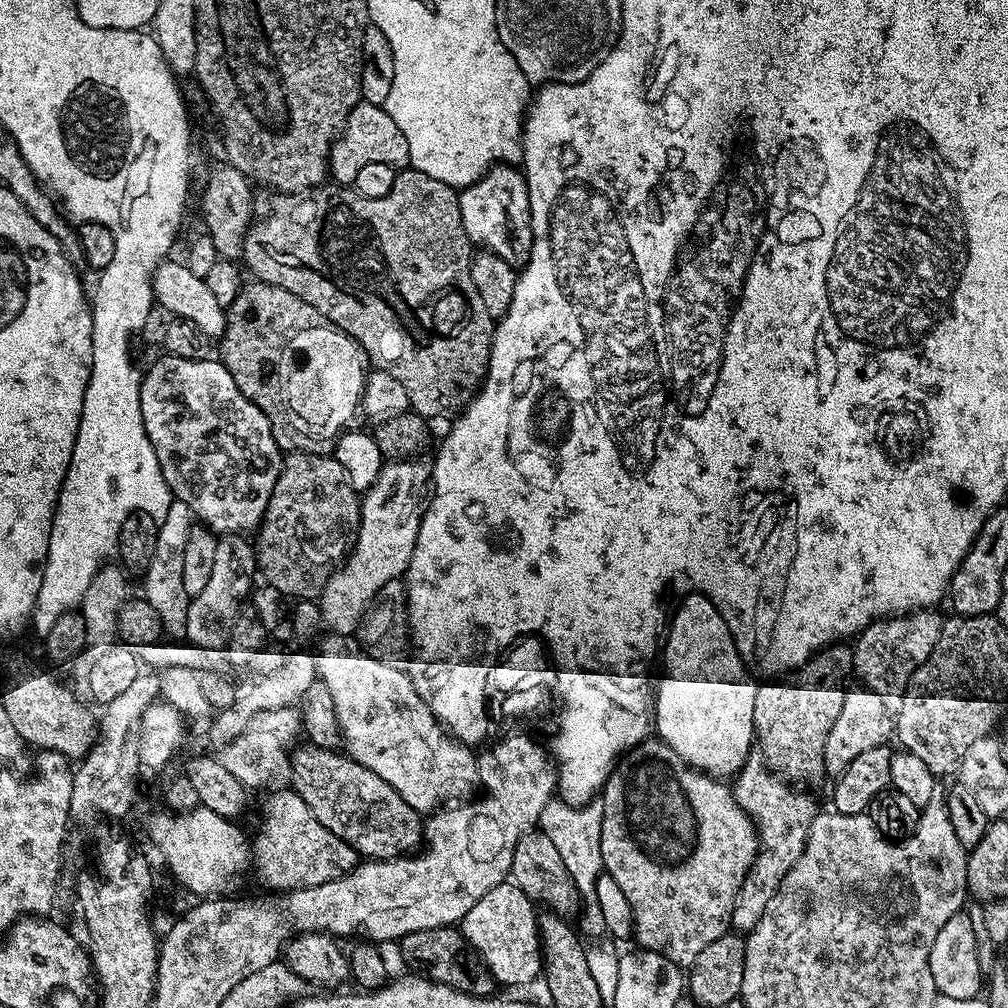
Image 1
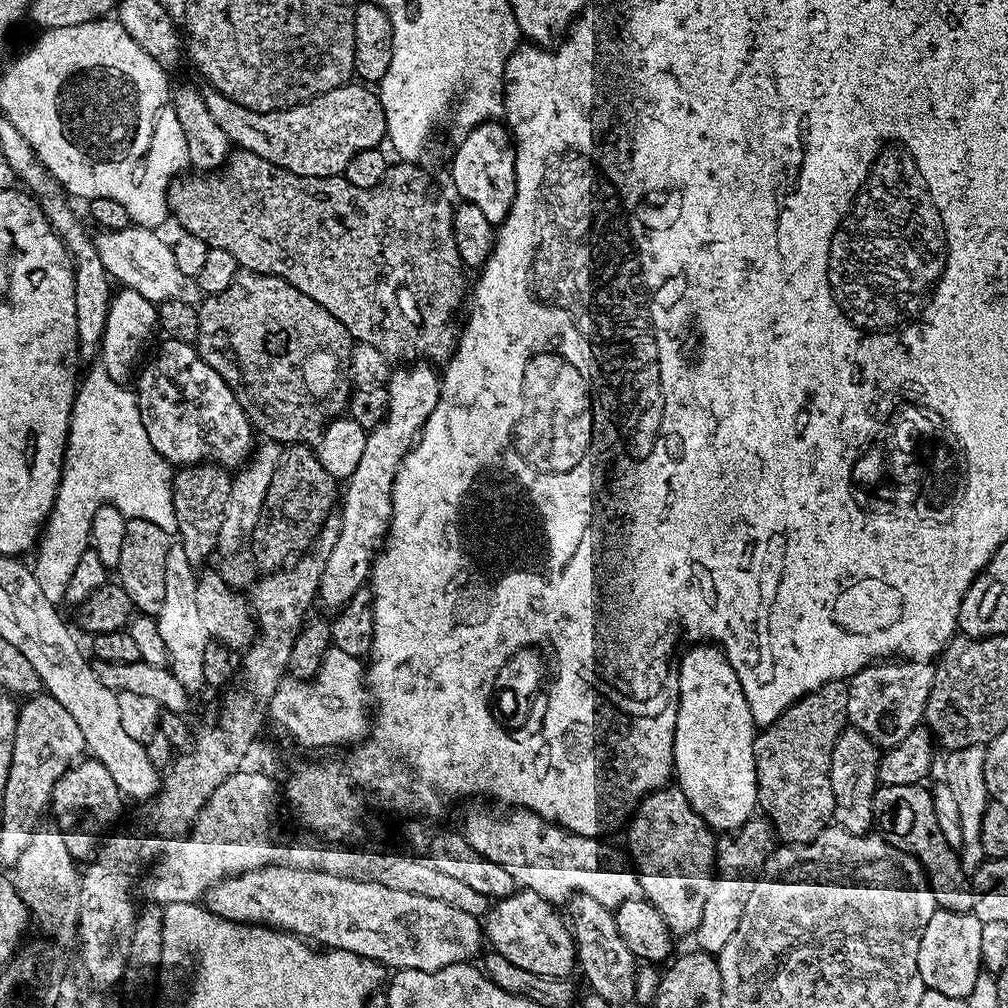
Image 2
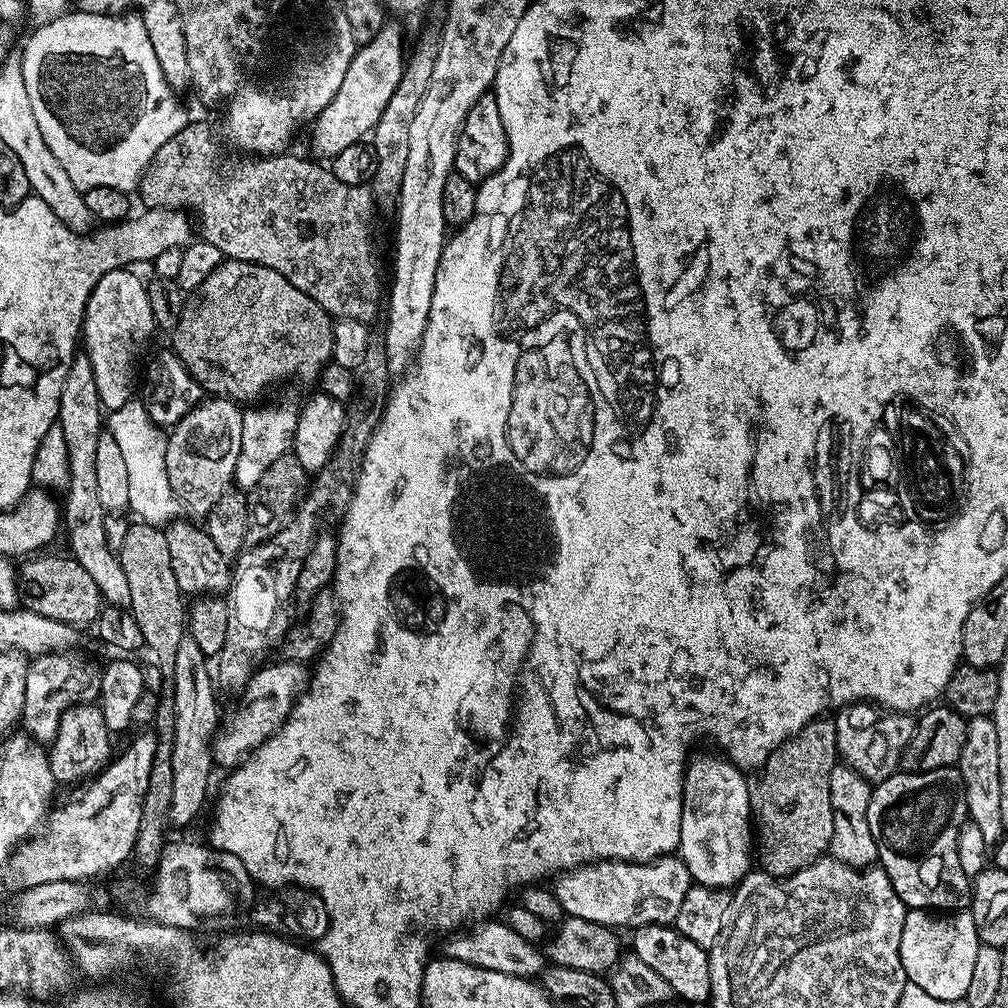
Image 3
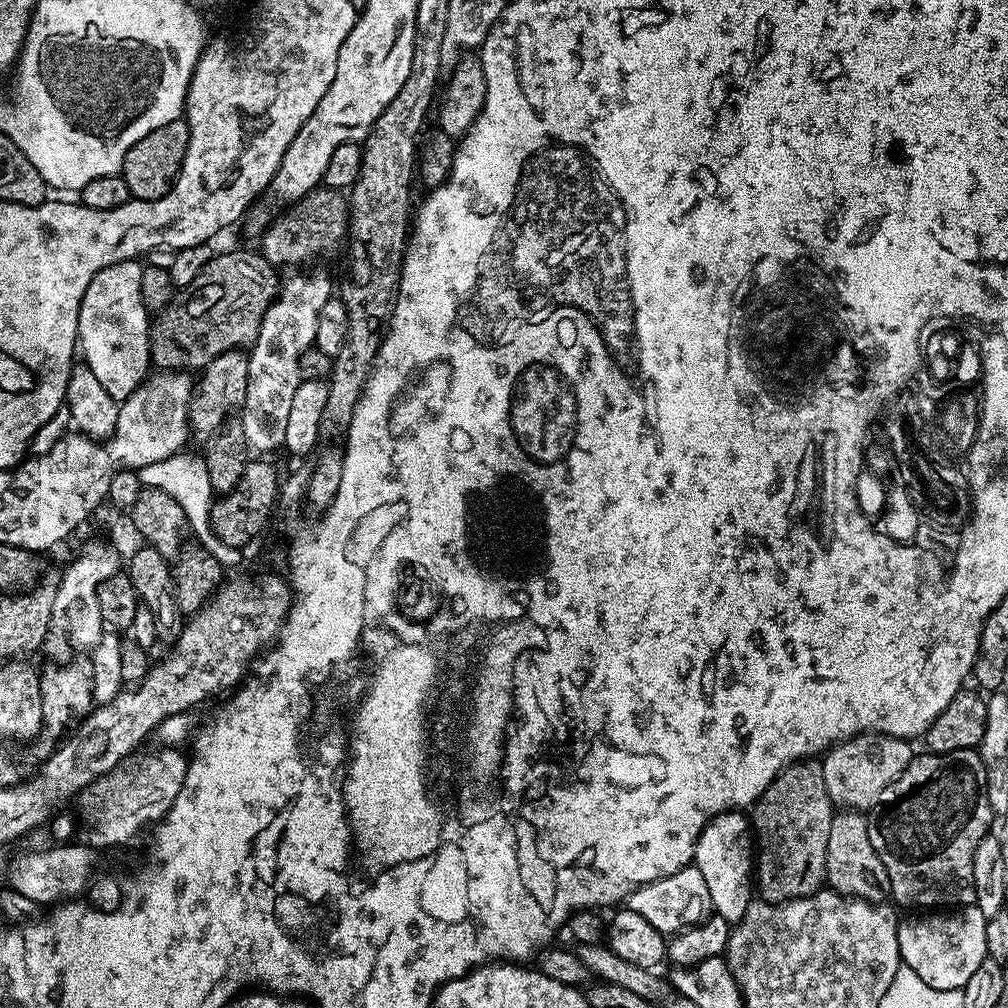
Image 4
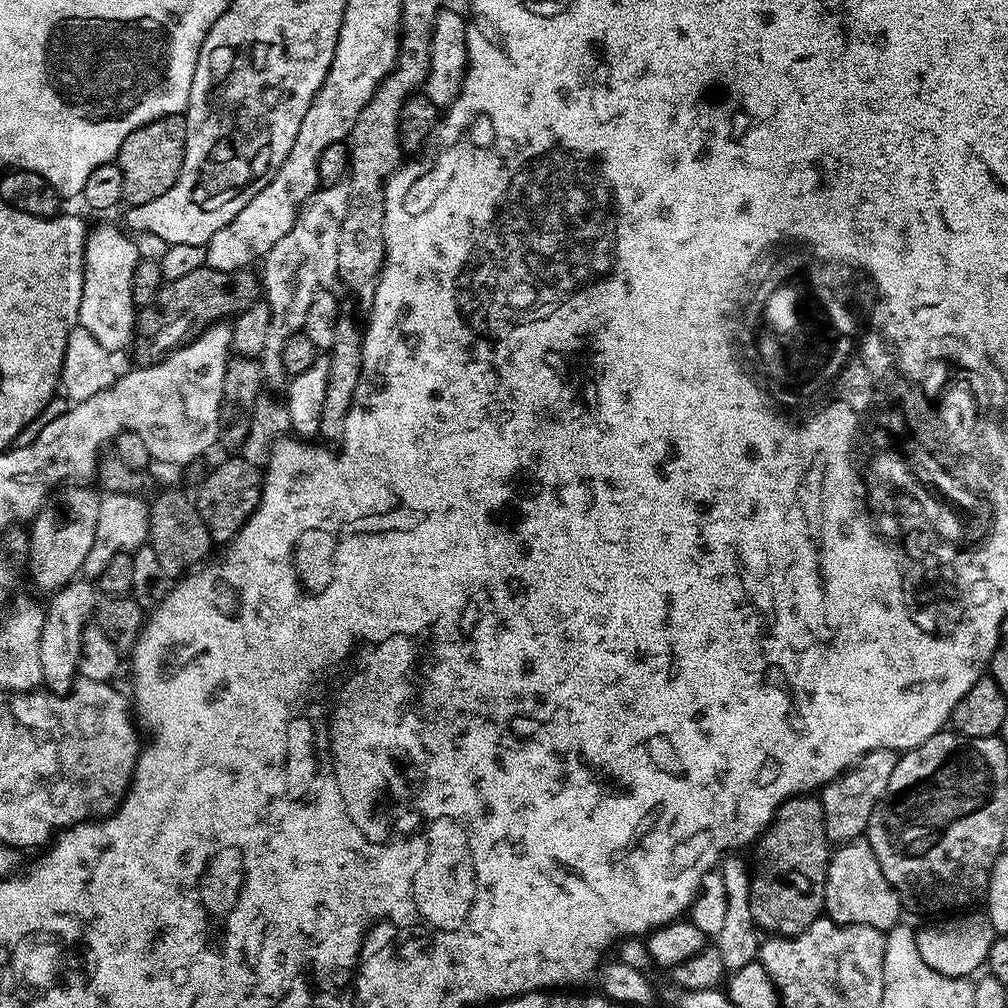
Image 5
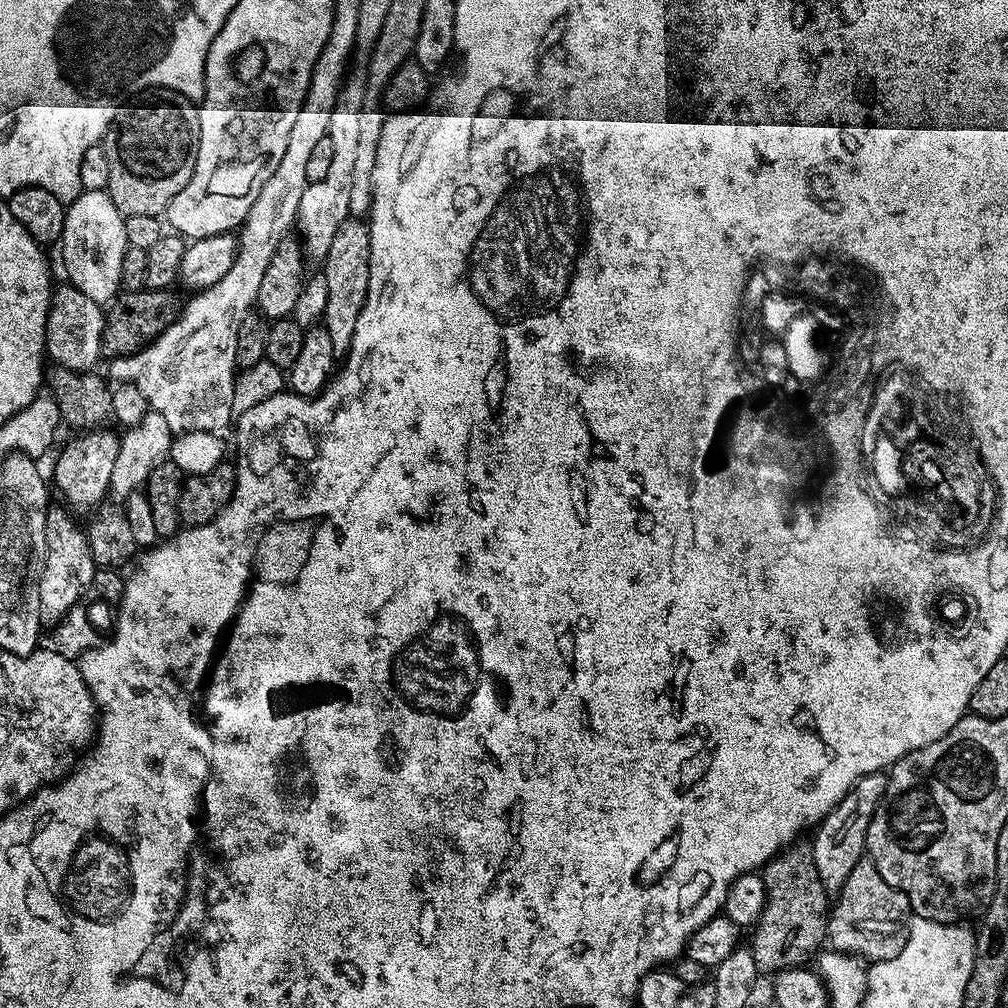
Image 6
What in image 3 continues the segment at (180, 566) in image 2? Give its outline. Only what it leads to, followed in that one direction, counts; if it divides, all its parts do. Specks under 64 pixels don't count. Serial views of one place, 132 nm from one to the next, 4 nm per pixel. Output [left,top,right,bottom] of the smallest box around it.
[169,638,220,826]

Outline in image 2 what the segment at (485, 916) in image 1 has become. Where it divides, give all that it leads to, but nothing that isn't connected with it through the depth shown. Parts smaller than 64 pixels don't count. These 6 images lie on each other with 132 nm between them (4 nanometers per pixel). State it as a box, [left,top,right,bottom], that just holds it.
[486,888,577,977]

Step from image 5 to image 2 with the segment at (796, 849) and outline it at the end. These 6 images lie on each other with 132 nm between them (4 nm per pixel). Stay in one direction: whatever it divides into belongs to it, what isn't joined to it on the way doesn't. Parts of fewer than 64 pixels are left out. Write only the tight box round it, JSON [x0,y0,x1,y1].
[752,681,849,845]

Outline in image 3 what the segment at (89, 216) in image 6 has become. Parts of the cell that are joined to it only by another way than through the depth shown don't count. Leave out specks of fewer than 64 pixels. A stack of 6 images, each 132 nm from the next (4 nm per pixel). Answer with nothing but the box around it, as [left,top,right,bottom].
[82,268,157,410]

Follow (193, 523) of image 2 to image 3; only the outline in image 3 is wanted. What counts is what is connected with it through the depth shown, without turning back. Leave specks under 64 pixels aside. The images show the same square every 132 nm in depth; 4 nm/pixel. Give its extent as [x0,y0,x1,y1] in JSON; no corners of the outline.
[166,398,244,518]

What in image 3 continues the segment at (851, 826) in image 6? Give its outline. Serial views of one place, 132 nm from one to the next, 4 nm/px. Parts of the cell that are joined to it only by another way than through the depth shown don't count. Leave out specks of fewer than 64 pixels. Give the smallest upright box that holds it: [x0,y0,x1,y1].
[834,702,916,785]

